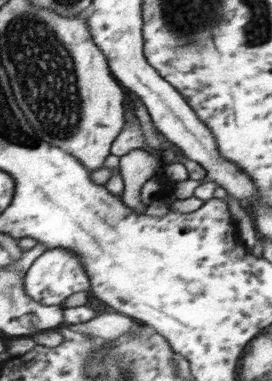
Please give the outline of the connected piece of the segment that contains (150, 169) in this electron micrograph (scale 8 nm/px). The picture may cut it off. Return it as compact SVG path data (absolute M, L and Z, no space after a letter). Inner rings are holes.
M145 149L133 150L128 156L121 158L120 168L126 182L123 198L137 213L147 212L148 205L141 202L141 190L158 174L162 165L163 162L159 158Z

